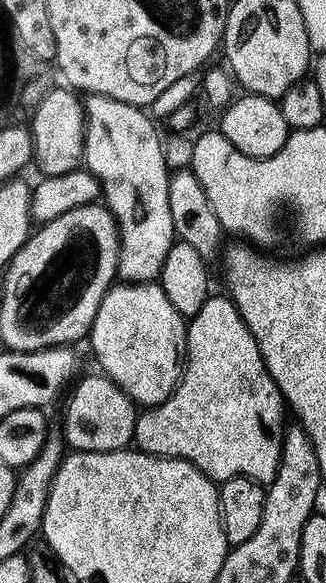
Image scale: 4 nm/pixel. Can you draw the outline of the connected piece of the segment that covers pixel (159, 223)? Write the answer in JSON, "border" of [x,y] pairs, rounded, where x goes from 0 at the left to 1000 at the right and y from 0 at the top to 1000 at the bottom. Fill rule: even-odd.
{"border":[[[276,161],[255,170],[252,180],[264,197],[252,278],[291,305],[307,307],[316,345],[356,374],[356,393],[368,396],[365,475],[399,484],[463,485],[488,479],[497,453],[531,415],[543,413],[534,376],[521,370],[521,290],[503,250],[491,245],[491,230],[479,225],[482,211],[463,201],[454,204],[433,184],[350,172],[337,165]]]}

